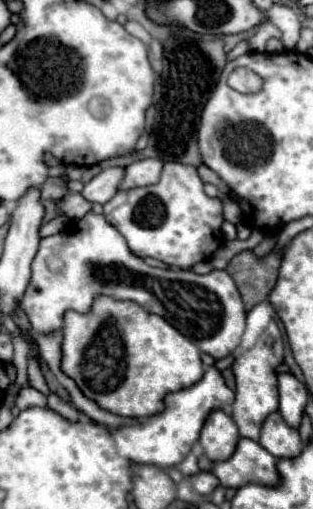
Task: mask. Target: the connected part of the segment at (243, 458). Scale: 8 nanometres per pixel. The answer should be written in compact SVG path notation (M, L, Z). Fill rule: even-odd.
M239 439L235 453L227 461L215 461L211 473L223 487L241 487L245 483L275 485L277 483L277 459L263 449L257 441Z

